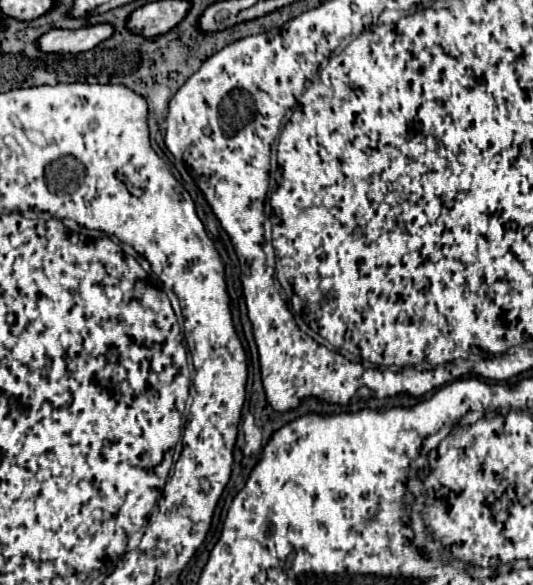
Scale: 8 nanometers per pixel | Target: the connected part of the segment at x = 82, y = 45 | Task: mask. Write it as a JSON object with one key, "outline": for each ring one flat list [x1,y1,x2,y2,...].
{"outline":[[100,23,94,27,82,27,76,31,52,29,50,33,44,33,38,39,38,49,42,53,56,53,56,55,82,53,82,51,90,51,92,47,108,39,112,33,114,29,108,23]]}

